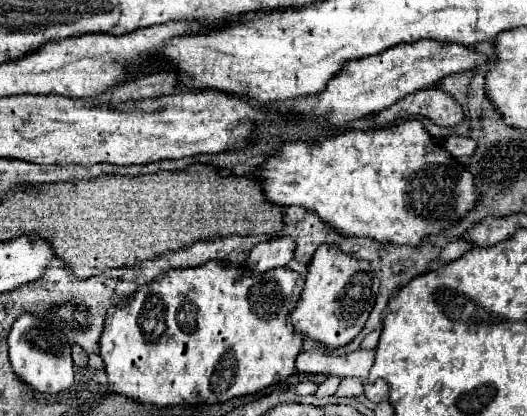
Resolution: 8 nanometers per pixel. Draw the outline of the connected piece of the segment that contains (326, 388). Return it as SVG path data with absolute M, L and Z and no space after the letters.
M326 378L322 384L318 384L318 390L316 390L314 396L318 396L318 398L322 398L322 396L332 396L332 394L336 392L338 384L340 384L340 378Z

